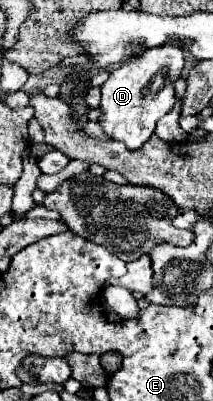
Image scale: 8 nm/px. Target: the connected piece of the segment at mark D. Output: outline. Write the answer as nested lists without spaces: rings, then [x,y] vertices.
[[[170,38],[158,48],[146,52],[146,56],[136,56],[134,60],[126,60],[120,68],[112,70],[108,80],[102,84],[102,120],[100,126],[114,140],[124,142],[130,150],[140,148],[156,128],[158,118],[162,118],[174,106],[174,82],[180,78],[184,64],[184,44],[188,40]]]

